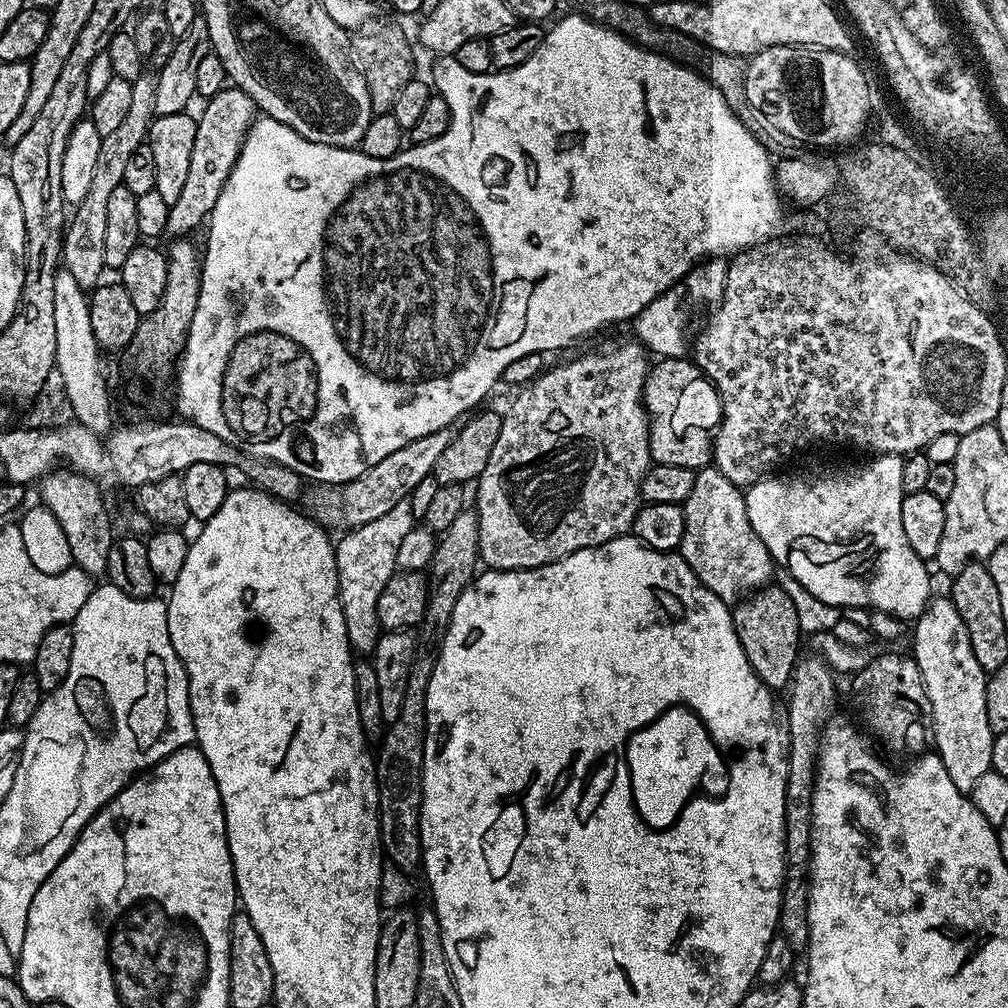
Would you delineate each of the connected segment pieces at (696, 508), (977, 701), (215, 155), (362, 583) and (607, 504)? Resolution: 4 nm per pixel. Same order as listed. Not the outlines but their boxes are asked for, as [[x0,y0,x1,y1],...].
[[678,466,774,604],[910,599,994,794],[166,86,258,238],[335,499,414,654],[474,342,654,572]]

